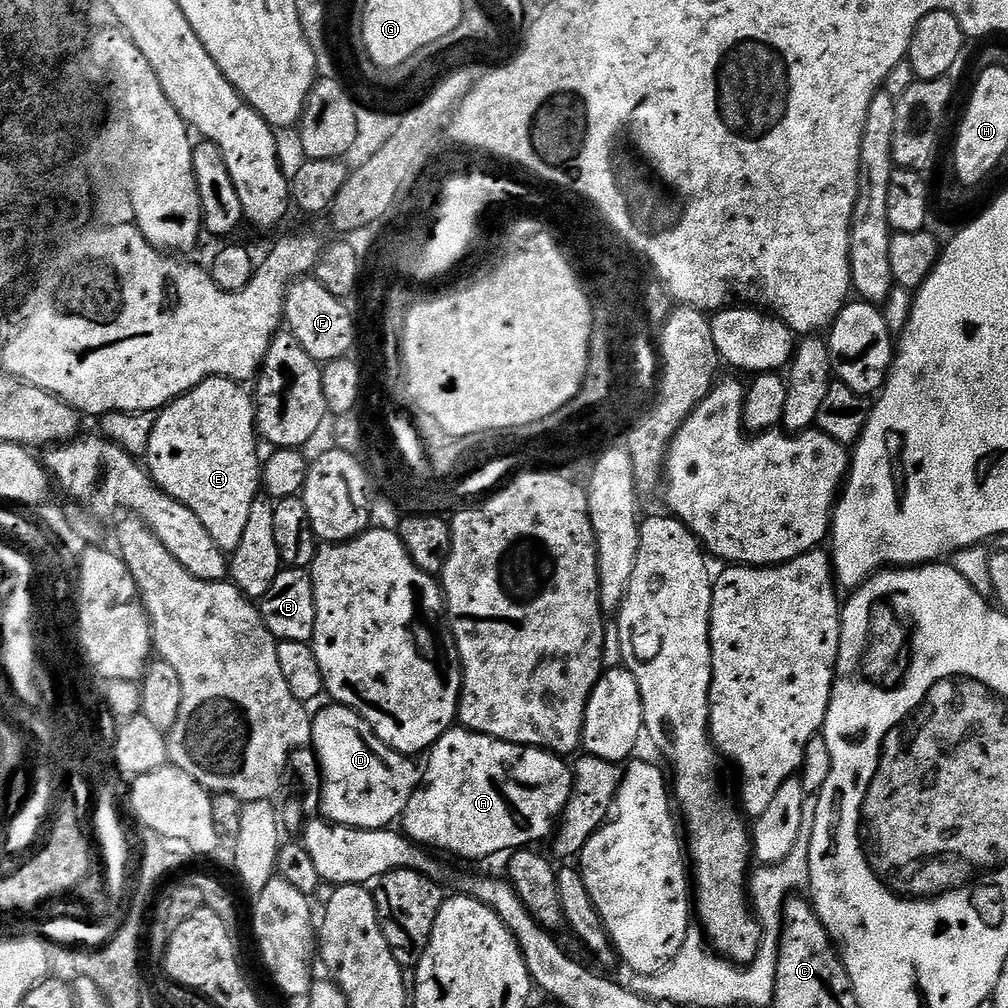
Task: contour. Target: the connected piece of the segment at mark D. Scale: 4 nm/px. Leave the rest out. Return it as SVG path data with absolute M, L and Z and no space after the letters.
M339 702L329 705L329 708L322 709L314 716L310 724L310 744L320 759L321 782L318 795L324 799L324 808L328 811L325 813L337 824L352 824L355 828L382 828L391 825L391 820L395 816L397 819L404 811L405 792L409 787L405 753L397 752L382 738L378 738L378 734L354 709Z

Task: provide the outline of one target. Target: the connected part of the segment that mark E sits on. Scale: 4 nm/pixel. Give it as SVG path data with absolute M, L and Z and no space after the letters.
M206 376L200 383L192 385L187 392L182 392L179 396L169 400L163 408L155 413L146 453L146 467L152 481L163 489L168 496L181 500L190 510L194 510L194 514L198 514L198 522L202 522L202 526L206 526L206 530L210 530L210 536L214 538L214 542L220 547L220 551L225 554L231 554L238 546L238 542L242 540L242 530L246 528L246 521L250 518L250 506L254 503L262 488L262 460L261 457L256 457L256 440L258 441L256 409L253 397L249 393L247 396L240 388L243 387L237 381L230 380L226 376Z

